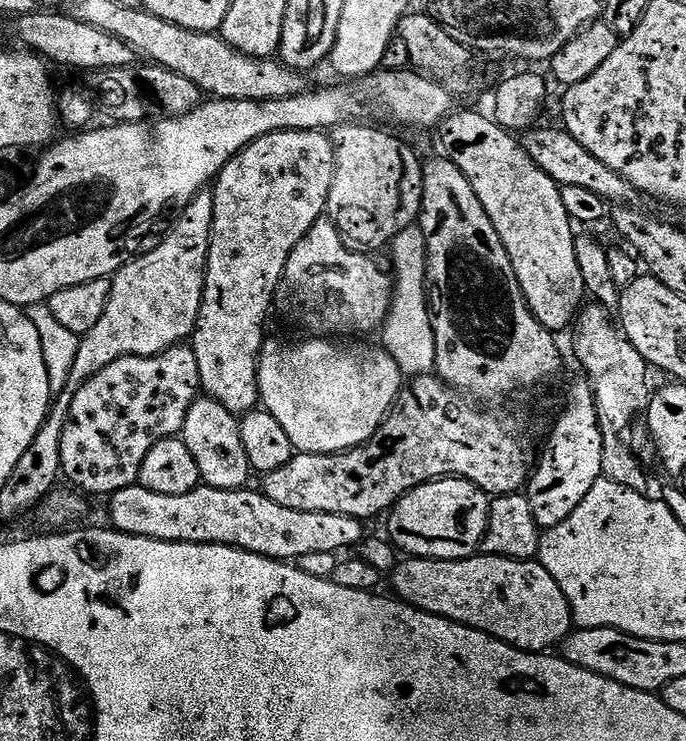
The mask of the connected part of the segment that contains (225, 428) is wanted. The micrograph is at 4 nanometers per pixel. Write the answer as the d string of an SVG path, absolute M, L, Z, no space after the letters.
M198 398L194 401L184 423L182 439L186 450L194 454L194 462L198 462L198 474L207 487L240 490L247 485L244 483L248 480L250 465L242 446L240 425L237 417L227 411L219 400Z

